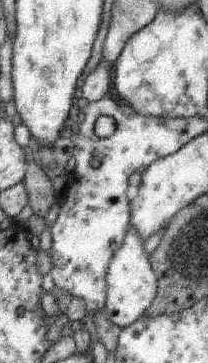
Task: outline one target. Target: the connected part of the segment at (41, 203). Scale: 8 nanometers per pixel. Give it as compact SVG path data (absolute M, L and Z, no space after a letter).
M34 161L28 162L26 174L22 181L26 187L28 204L32 213L45 217L51 205L57 202L51 179Z

